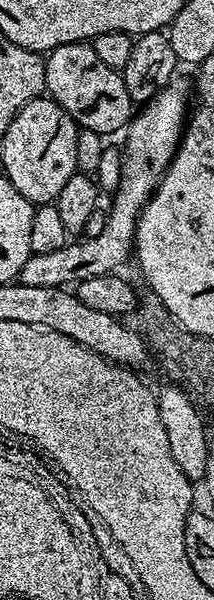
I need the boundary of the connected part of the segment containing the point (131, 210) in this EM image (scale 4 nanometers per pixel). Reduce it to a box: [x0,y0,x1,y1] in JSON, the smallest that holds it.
[19,81,191,287]

